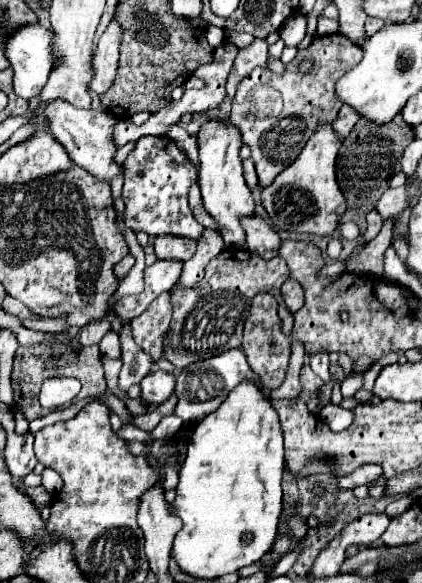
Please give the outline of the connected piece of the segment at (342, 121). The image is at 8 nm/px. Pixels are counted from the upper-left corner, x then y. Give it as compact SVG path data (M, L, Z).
M342 106L340 112L338 112L338 118L332 122L332 128L344 140L350 134L352 126L358 122L358 118L360 116L356 116L356 112L352 112L348 106Z

